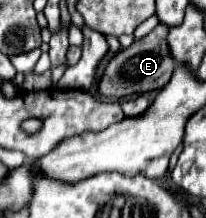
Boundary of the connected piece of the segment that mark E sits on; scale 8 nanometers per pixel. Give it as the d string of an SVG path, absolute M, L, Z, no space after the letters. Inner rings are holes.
M157 24L153 32L149 32L141 40L135 40L135 44L115 54L115 58L107 64L103 72L103 78L99 82L99 94L109 100L119 100L133 94L147 94L153 90L161 90L175 70L175 60L171 60L171 52L167 48L167 32L169 28Z

